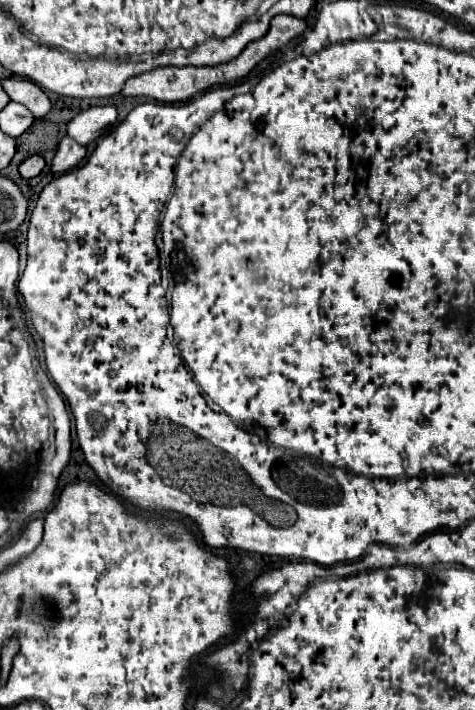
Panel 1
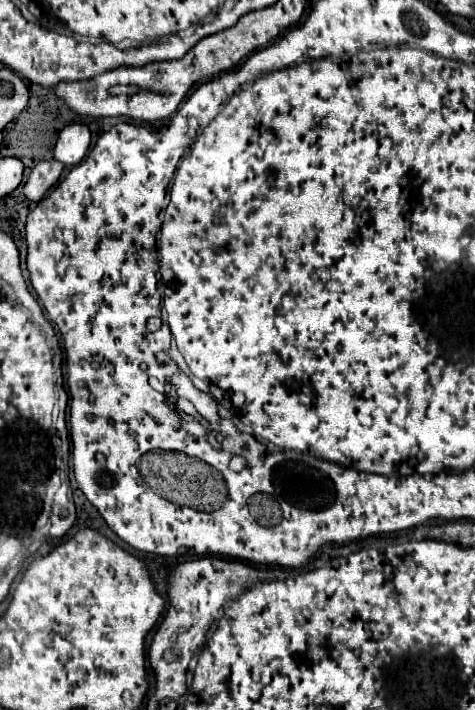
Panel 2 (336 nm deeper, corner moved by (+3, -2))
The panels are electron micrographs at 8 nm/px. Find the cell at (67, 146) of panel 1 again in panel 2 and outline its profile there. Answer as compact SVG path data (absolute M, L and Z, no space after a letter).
M58 160L36 164L24 186L24 194L28 196L28 200L34 200L34 202L42 200L50 192L50 188L58 182L62 170L64 170L64 164L60 164Z

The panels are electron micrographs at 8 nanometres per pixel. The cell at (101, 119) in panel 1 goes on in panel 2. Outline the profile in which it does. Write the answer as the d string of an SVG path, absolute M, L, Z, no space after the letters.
M86 124L66 126L54 146L54 158L66 166L76 166L90 148L90 130Z

